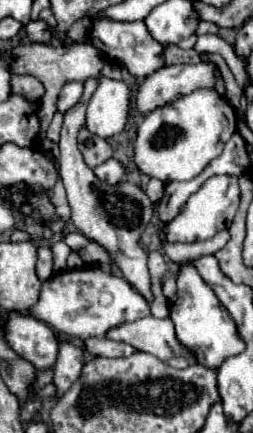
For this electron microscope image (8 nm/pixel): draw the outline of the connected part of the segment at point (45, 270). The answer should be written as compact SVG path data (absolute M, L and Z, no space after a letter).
M39 247L39 261L37 261L37 277L45 281L53 273L53 251L51 247Z

